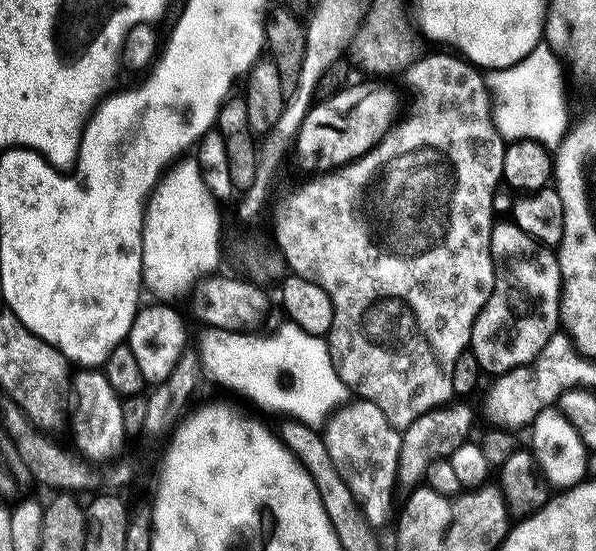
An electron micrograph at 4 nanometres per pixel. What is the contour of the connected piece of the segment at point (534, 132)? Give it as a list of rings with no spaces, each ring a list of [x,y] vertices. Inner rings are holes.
[[[547,43],[536,45],[526,58],[509,68],[493,68],[487,73],[492,98],[492,120],[505,141],[537,140],[540,144],[559,145],[570,127],[568,104],[564,101],[566,72],[562,61]]]

